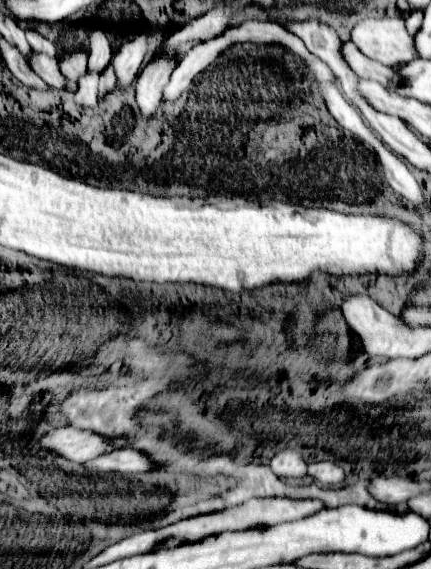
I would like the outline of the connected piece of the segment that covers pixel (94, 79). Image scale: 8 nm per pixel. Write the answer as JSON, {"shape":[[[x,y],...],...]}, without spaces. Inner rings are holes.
{"shape":[[[86,70],[76,89],[76,101],[80,105],[96,105],[98,97],[99,74]]]}

